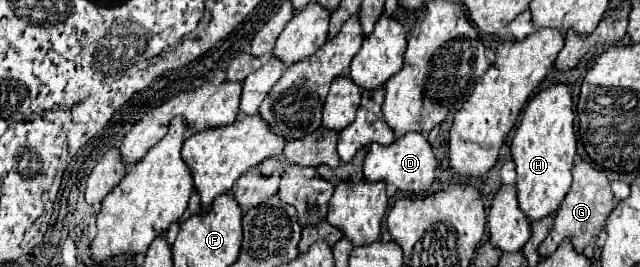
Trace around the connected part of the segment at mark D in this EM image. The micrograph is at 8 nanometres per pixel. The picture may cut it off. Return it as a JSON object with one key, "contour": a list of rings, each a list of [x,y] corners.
{"contour":[[[405,133],[401,135],[401,139],[389,143],[389,147],[381,147],[379,143],[373,143],[363,163],[365,179],[369,181],[383,179],[387,183],[397,185],[399,191],[409,191],[409,193],[425,193],[435,179],[435,169],[437,169],[437,159],[433,147],[427,141],[427,137],[421,133]]]}

